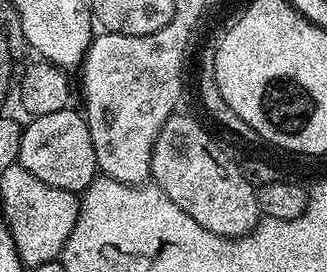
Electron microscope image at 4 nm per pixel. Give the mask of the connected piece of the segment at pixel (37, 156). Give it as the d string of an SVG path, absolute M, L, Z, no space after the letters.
M67 108L31 117L29 121L22 132L17 163L53 188L85 192L99 173L85 117L79 111L77 114L74 108Z

